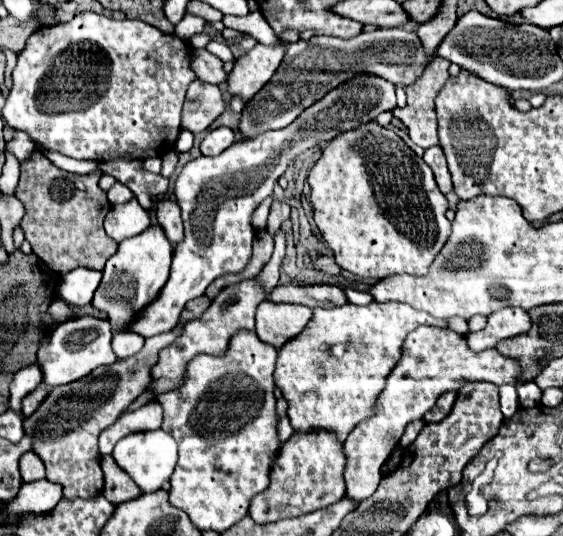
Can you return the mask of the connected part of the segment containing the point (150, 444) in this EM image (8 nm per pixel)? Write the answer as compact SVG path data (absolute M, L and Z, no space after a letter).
M162 428L150 432L134 432L132 436L124 436L124 440L118 440L112 450L112 458L140 486L142 492L156 492L160 488L168 488L168 480L178 460L178 444Z

